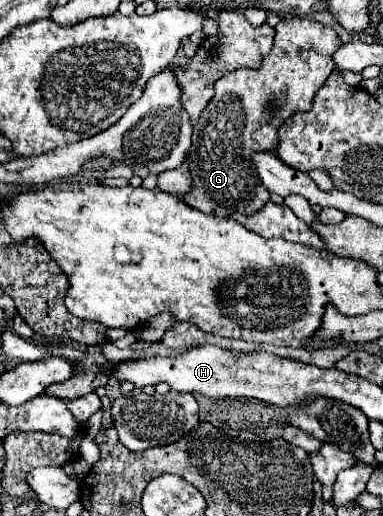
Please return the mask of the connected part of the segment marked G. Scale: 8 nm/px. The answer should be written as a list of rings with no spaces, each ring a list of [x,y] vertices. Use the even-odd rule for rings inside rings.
[[[286,18],[276,26],[274,46],[258,68],[238,68],[216,80],[214,98],[204,108],[192,134],[190,172],[194,188],[184,196],[188,206],[226,218],[234,208],[256,212],[256,208],[268,202],[268,190],[262,188],[250,156],[258,150],[274,150],[278,140],[276,130],[282,120],[294,112],[308,112],[312,108],[316,90],[334,70],[332,54],[340,46],[342,40],[330,26],[312,18]],[[268,104],[278,104],[280,112],[268,116]]]

